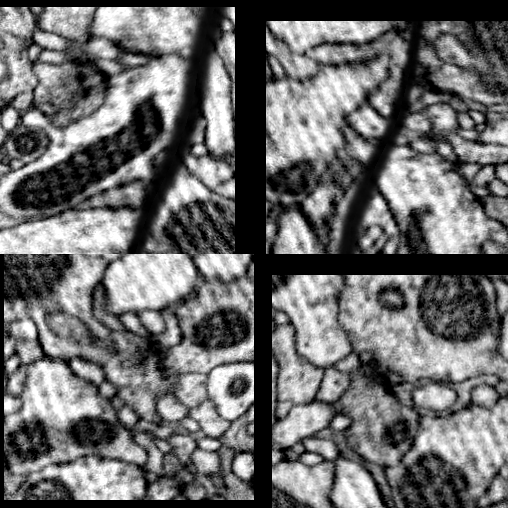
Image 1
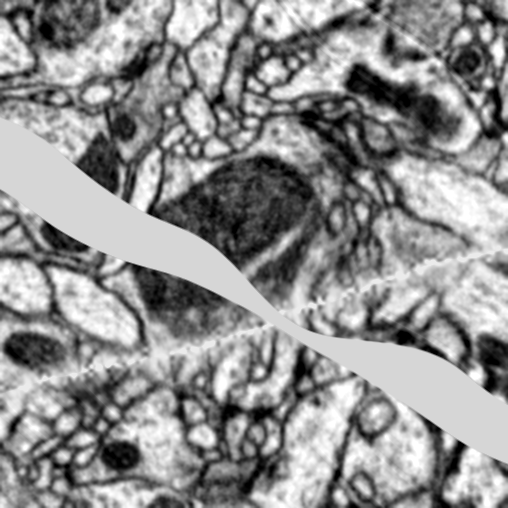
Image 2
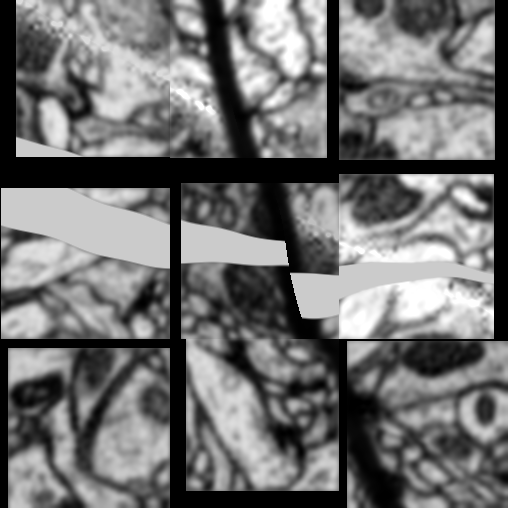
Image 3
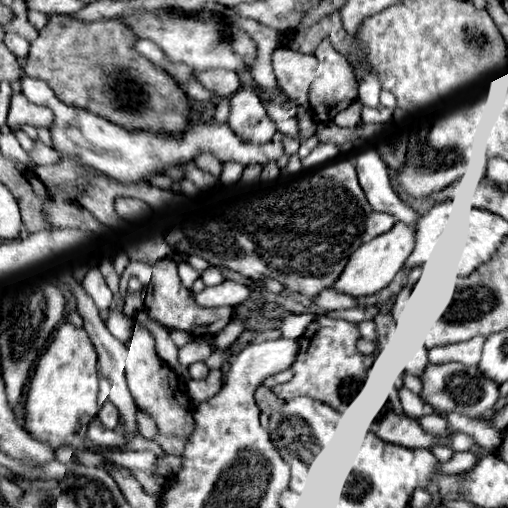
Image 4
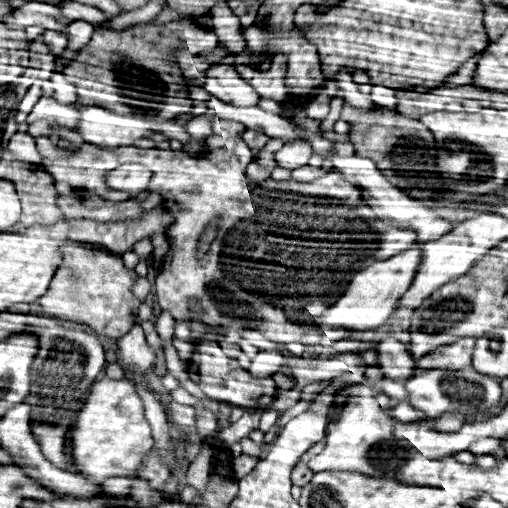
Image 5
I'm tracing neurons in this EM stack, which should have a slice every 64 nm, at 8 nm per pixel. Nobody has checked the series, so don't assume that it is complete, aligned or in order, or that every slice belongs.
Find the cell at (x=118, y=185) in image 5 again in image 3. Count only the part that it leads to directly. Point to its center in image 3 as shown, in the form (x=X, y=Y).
(x=166, y=115)

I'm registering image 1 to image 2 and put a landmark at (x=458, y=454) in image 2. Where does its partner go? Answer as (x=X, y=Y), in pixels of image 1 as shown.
(x=308, y=238)

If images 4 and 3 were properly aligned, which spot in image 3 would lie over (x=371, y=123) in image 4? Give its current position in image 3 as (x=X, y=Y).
(x=297, y=102)

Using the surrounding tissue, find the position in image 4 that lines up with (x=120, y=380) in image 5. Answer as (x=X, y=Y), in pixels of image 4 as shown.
(x=78, y=326)

